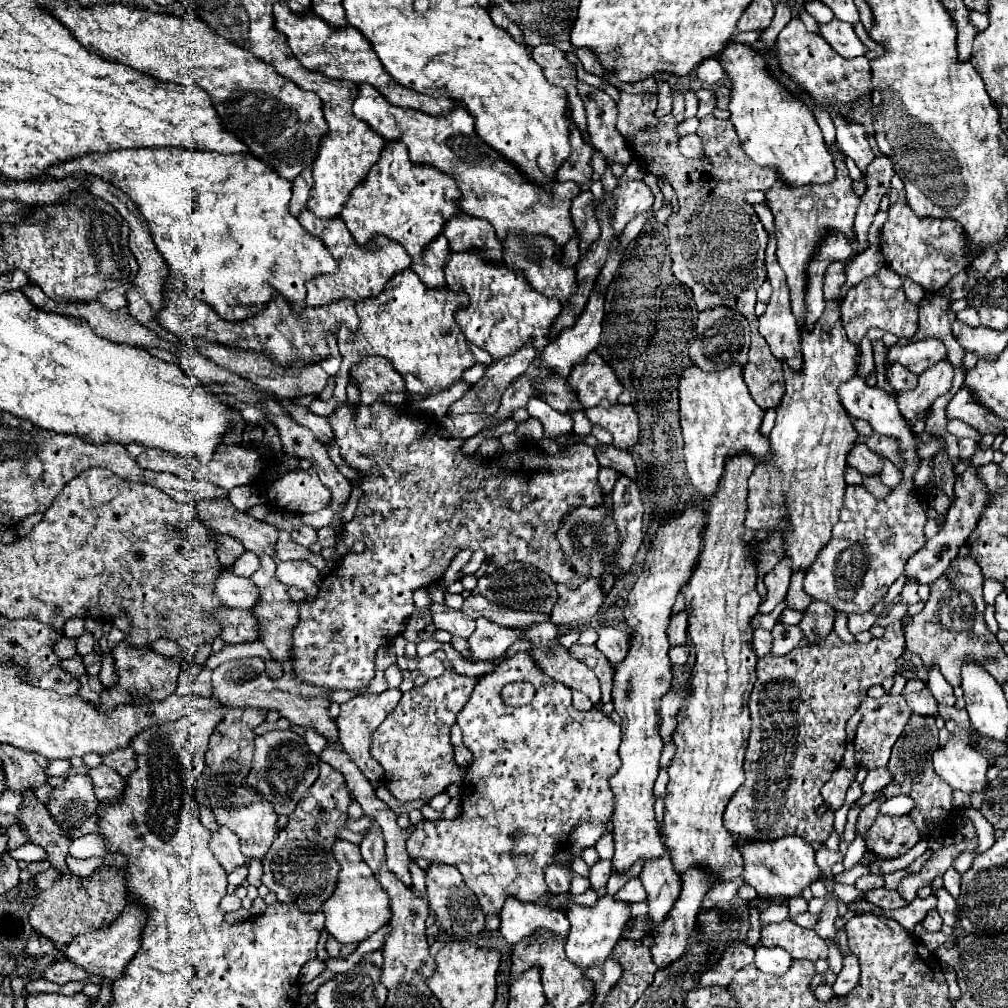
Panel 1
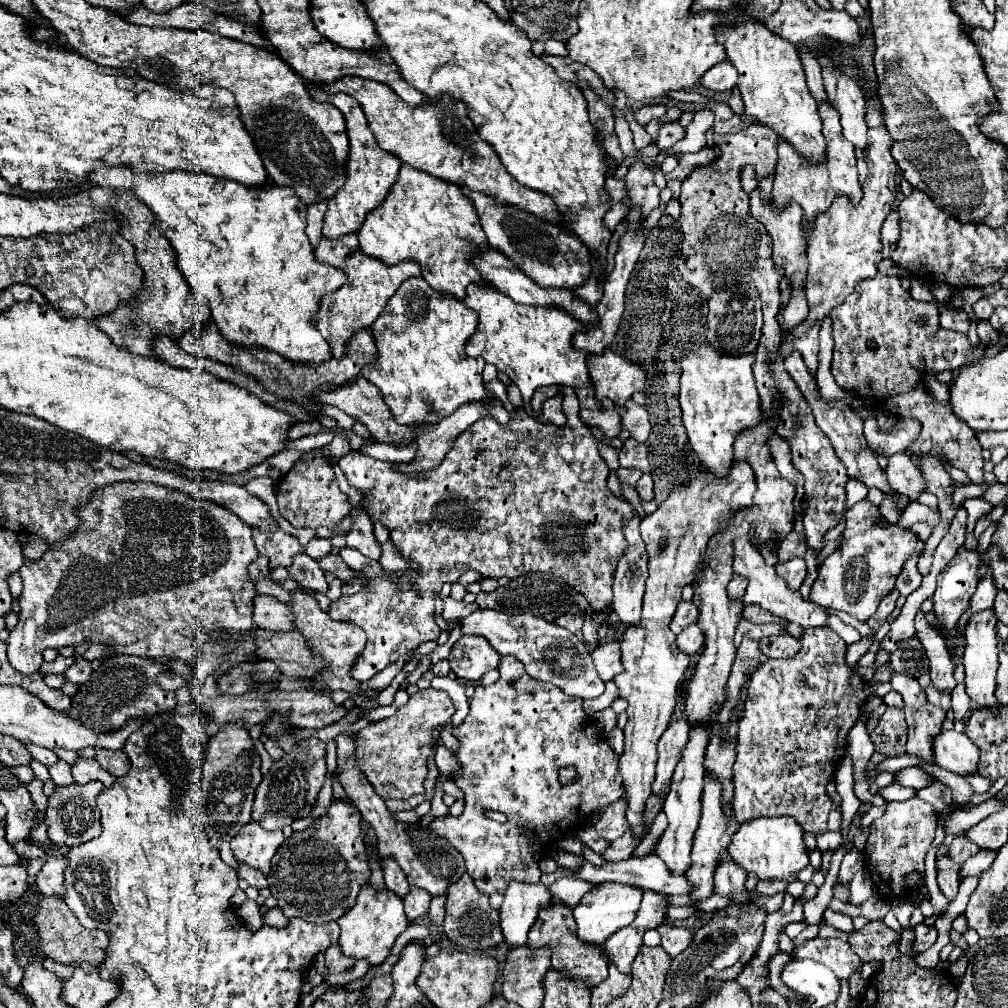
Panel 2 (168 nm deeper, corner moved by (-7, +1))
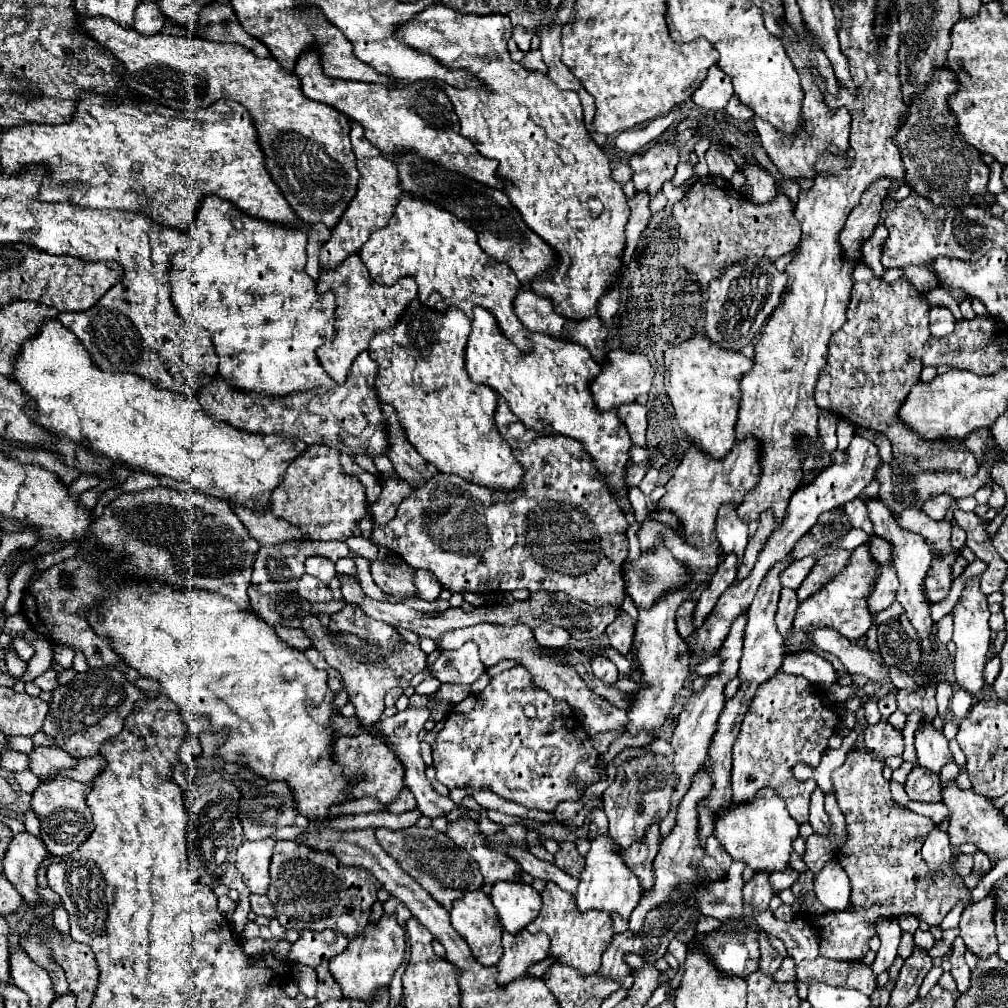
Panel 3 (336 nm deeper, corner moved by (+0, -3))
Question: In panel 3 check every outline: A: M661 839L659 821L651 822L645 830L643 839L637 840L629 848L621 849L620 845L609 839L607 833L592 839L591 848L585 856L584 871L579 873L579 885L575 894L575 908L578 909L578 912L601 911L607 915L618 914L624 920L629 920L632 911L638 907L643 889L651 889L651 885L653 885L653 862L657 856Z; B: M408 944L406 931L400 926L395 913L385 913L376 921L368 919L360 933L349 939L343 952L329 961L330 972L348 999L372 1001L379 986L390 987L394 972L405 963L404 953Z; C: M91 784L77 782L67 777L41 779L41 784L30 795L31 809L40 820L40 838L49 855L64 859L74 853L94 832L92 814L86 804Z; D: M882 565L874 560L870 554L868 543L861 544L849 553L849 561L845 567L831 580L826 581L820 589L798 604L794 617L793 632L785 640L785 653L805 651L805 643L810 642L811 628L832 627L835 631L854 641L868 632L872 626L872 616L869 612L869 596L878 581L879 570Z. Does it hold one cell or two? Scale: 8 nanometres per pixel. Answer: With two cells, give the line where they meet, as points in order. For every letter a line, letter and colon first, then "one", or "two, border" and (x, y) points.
A: two, border (620, 848), (617, 852), (622, 861), (635, 875), (643, 888)
B: one
C: one
D: one

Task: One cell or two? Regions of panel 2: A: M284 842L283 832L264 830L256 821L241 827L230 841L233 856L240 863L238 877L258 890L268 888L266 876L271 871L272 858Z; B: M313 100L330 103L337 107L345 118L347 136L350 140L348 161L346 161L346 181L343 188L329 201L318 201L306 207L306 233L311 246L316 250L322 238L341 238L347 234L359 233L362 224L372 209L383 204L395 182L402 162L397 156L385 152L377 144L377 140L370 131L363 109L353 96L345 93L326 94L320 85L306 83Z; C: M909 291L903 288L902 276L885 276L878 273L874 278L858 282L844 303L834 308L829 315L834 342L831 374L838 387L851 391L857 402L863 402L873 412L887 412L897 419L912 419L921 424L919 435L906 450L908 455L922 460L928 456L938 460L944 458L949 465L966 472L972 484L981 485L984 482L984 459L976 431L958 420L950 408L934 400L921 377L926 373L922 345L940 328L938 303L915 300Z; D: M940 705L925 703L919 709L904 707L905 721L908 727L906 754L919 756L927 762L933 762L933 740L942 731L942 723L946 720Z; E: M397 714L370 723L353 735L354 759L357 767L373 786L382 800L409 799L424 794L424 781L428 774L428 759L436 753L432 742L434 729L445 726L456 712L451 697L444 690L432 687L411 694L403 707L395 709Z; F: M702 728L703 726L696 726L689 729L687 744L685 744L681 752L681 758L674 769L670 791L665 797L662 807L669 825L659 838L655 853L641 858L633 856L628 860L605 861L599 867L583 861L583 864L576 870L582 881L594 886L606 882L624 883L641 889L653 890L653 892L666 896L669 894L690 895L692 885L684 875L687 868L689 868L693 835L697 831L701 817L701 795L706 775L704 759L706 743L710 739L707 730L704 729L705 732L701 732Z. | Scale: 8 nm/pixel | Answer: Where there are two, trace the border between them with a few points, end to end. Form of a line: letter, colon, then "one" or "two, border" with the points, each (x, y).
A: two, border (240, 863), (245, 863), (258, 869), (265, 876)
B: two, border (326, 201), (321, 228), (324, 237)
C: one
D: one
E: one
F: two, border (654, 854), (674, 874), (683, 875)

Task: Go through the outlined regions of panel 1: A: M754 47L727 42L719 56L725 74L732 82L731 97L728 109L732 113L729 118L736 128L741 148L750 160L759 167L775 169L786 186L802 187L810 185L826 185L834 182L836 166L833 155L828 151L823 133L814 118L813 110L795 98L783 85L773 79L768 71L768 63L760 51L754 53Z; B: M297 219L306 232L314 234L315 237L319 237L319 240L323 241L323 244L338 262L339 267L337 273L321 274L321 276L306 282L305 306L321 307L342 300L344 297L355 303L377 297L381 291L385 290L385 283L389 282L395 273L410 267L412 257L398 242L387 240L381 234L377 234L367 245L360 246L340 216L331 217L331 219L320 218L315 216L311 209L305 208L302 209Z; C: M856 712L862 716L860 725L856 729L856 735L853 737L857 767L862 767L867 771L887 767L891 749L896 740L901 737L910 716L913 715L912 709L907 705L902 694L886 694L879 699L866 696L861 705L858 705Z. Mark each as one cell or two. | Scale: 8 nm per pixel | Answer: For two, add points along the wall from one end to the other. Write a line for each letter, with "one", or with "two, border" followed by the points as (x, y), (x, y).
A: one
B: one
C: one

